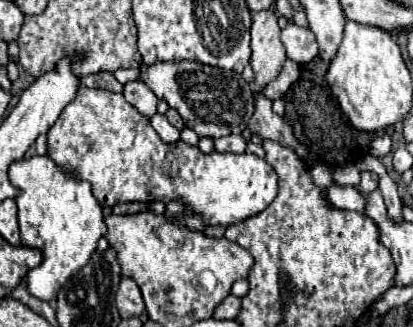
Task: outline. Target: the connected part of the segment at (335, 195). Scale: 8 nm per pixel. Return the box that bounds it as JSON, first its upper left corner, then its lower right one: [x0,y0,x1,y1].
[327,187,365,213]

